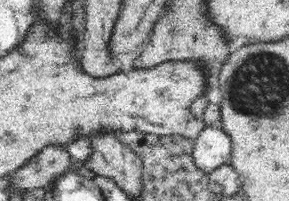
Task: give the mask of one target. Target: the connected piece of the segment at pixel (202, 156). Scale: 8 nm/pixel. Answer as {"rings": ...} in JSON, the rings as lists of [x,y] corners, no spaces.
{"rings":[[[203,125],[194,138],[193,157],[195,164],[209,173],[218,165],[231,161],[232,142],[221,127]]]}

